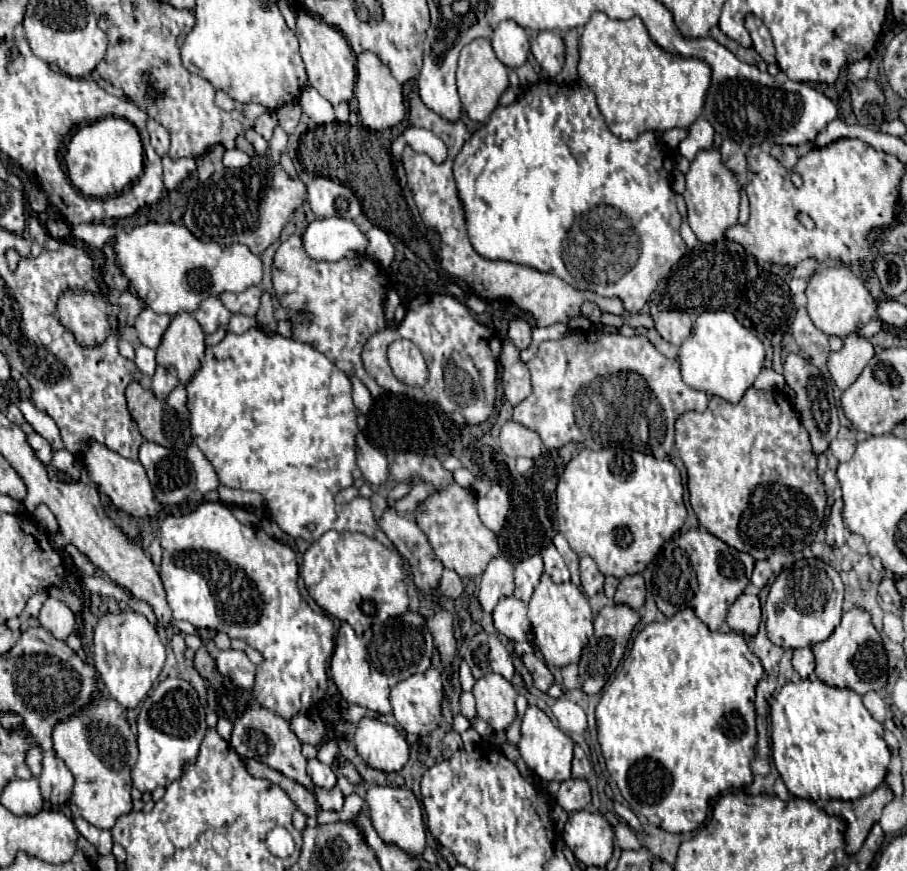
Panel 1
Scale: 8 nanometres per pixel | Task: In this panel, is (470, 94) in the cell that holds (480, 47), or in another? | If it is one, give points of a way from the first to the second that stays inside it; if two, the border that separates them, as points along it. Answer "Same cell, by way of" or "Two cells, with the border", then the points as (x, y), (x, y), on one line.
Same cell, by way of (471, 70)

